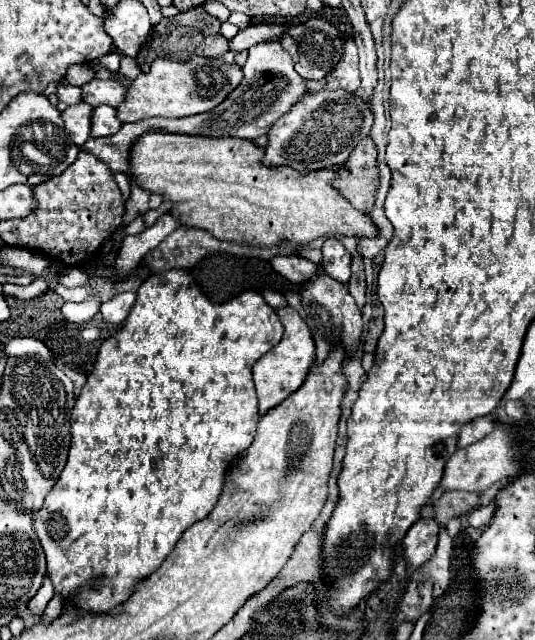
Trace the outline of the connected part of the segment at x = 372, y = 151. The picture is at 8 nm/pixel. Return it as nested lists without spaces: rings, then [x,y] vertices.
[[[364,138],[350,154],[348,162],[340,170],[340,178],[334,180],[334,186],[346,194],[354,208],[370,212],[378,188],[378,168],[376,168],[376,148],[372,138]]]

